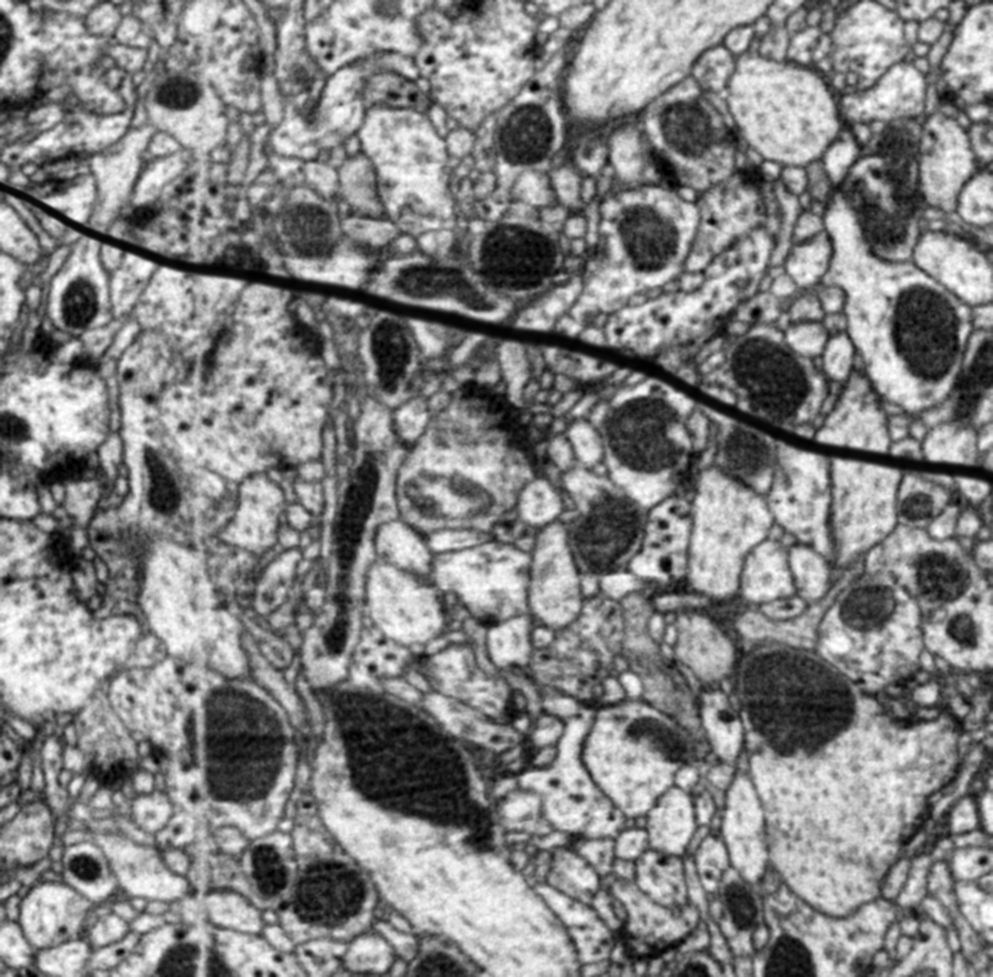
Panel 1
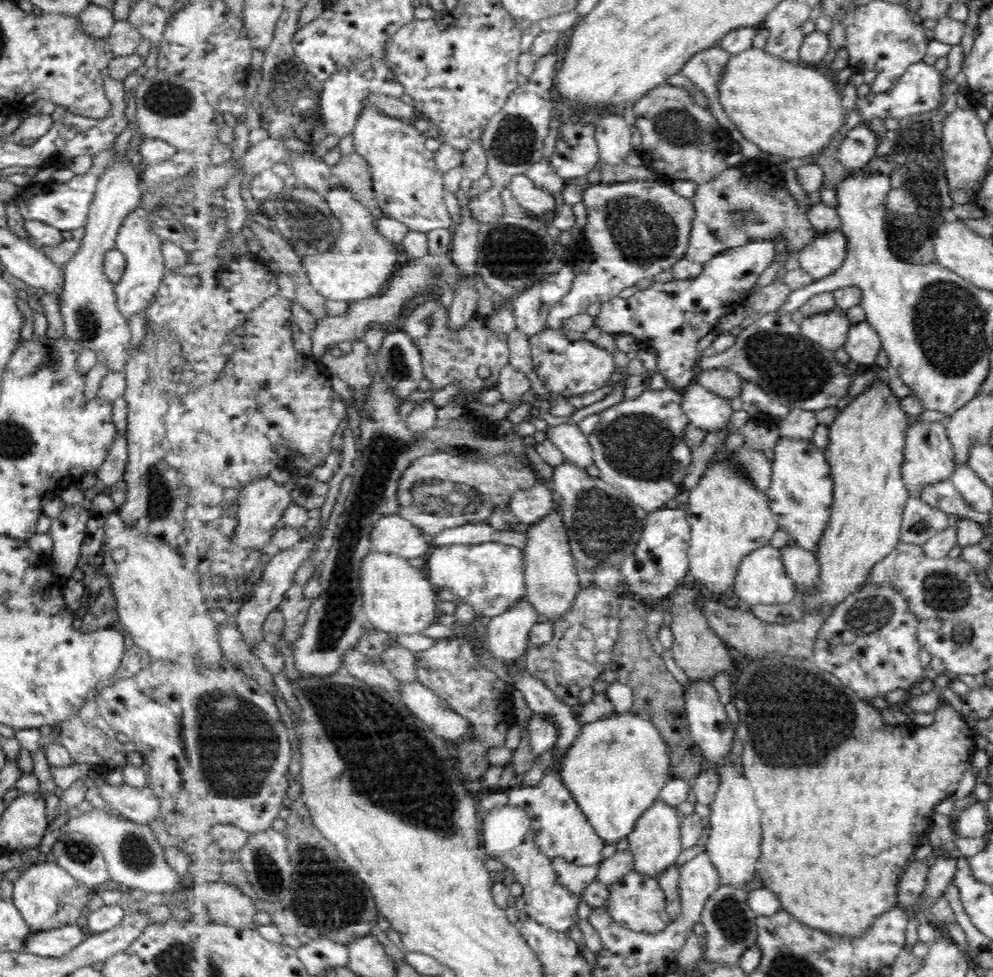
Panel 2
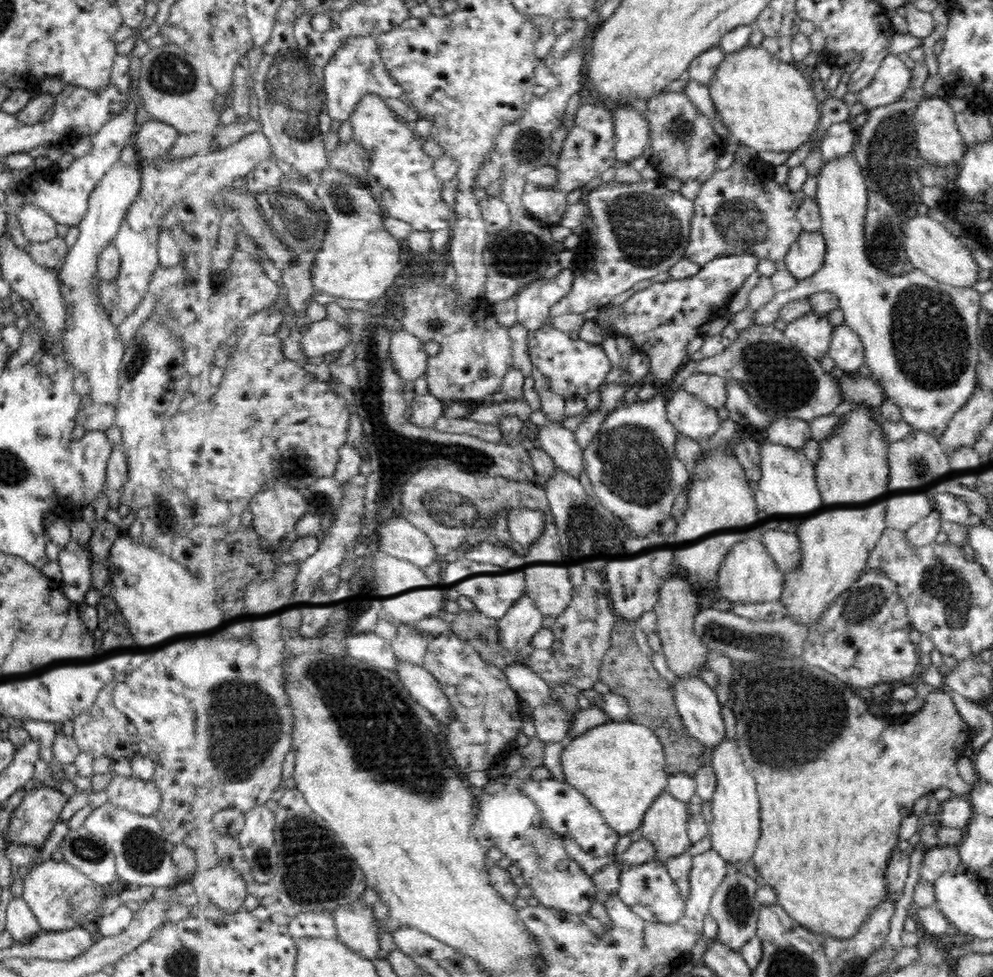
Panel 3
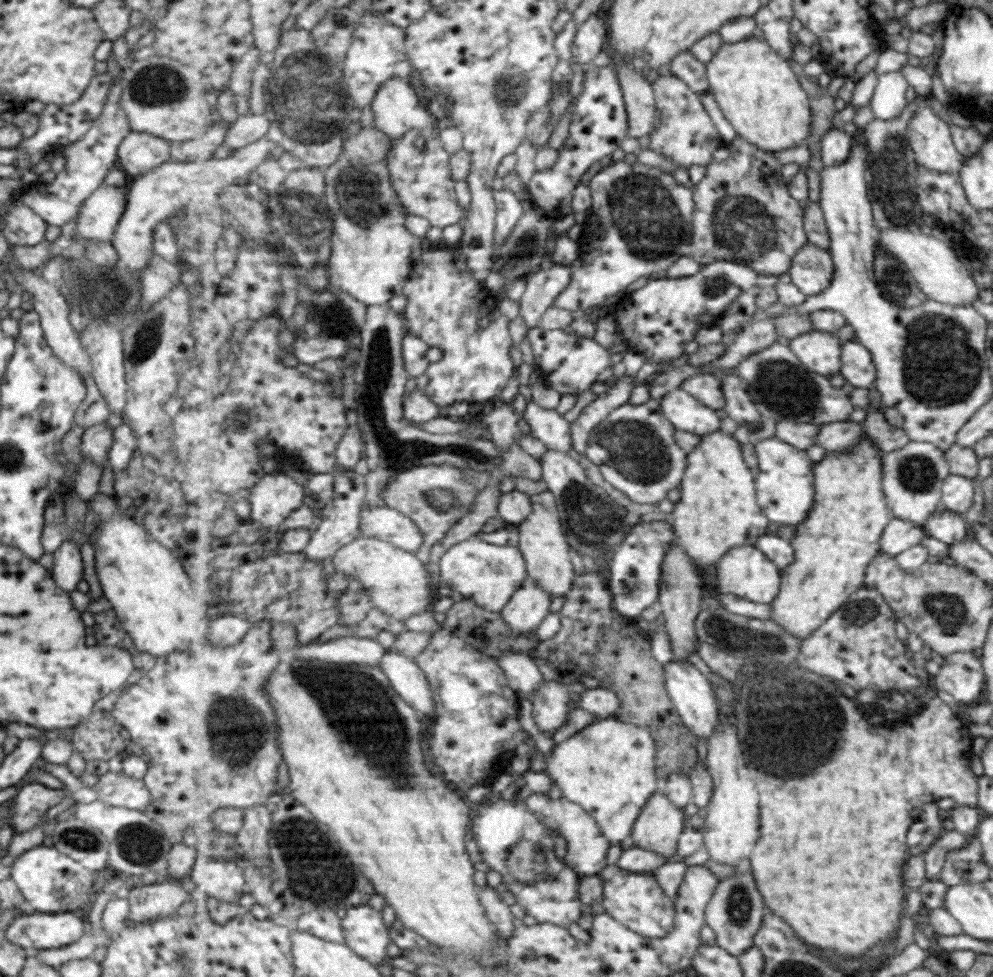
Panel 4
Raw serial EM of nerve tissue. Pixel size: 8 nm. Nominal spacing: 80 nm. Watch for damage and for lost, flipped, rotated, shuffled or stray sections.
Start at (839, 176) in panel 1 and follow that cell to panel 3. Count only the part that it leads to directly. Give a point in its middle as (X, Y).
(839, 140)

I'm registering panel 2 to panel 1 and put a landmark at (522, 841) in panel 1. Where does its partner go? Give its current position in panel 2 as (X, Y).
(507, 868)

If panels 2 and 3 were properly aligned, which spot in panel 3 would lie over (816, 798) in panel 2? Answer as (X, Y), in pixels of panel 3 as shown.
(810, 791)

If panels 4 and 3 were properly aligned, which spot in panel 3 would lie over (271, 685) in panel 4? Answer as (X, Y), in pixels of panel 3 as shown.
(275, 676)

